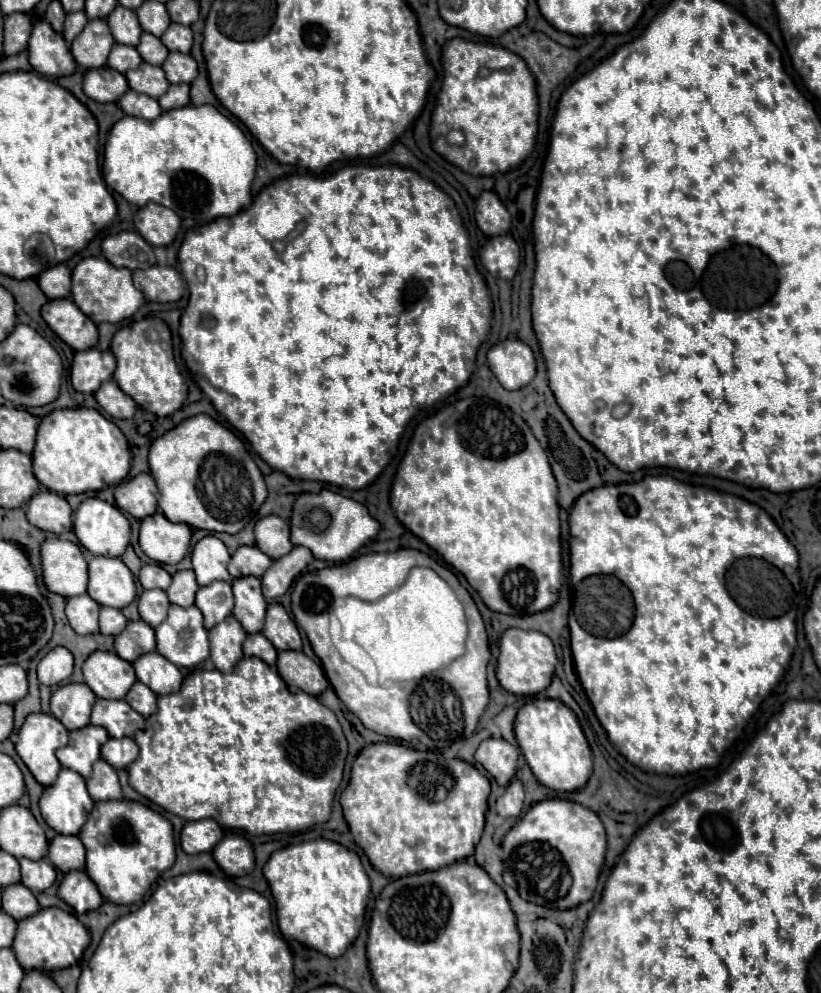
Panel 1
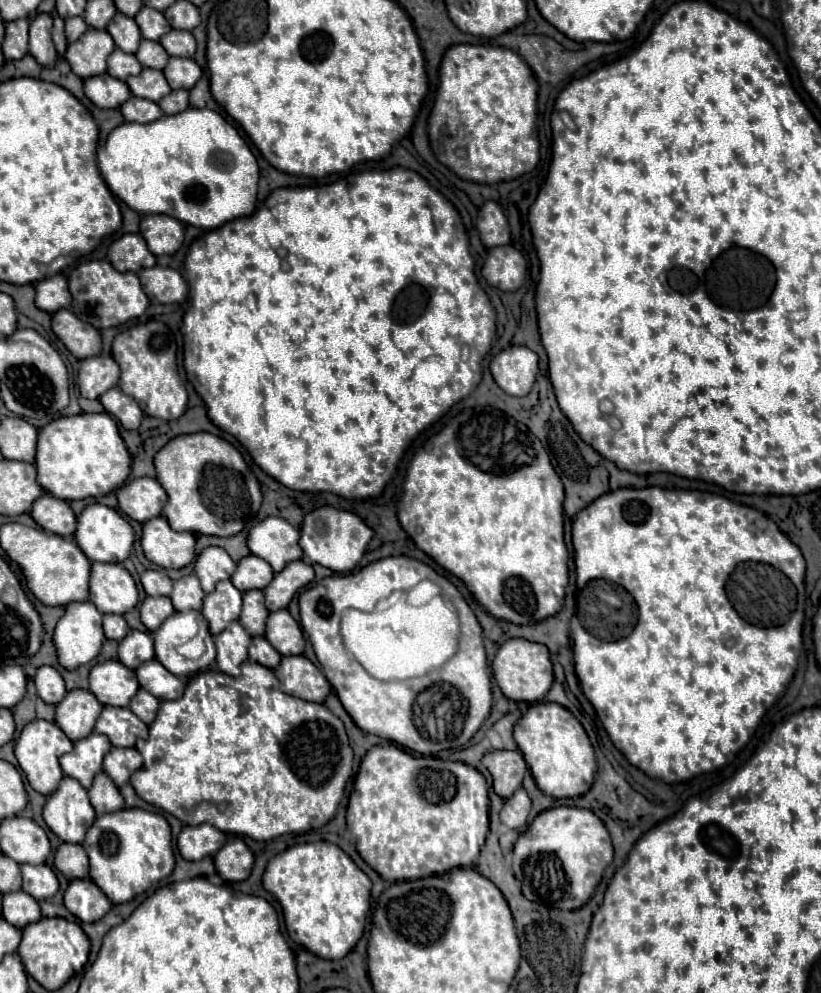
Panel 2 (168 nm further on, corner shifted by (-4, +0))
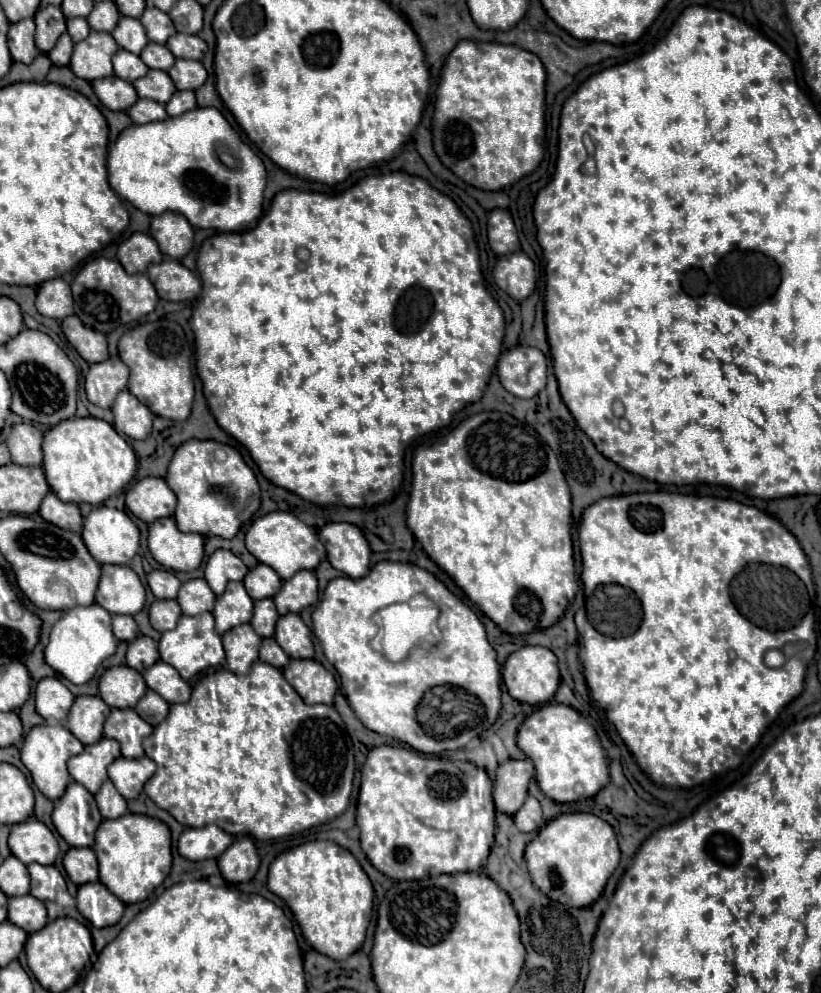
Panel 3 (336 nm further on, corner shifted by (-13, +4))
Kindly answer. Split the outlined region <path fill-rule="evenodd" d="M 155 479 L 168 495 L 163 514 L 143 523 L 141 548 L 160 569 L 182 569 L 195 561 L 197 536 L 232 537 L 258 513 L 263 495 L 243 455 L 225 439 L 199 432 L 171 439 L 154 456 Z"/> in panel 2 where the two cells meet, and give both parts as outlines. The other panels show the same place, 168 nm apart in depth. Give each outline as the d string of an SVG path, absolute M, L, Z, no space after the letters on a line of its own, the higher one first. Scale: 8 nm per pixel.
M199 432L171 439L154 456L155 479L168 495L163 515L174 531L232 537L258 513L263 495L243 455L225 439Z
M163 514L143 523L141 548L144 556L160 569L182 569L195 561L197 536L189 531L174 531Z

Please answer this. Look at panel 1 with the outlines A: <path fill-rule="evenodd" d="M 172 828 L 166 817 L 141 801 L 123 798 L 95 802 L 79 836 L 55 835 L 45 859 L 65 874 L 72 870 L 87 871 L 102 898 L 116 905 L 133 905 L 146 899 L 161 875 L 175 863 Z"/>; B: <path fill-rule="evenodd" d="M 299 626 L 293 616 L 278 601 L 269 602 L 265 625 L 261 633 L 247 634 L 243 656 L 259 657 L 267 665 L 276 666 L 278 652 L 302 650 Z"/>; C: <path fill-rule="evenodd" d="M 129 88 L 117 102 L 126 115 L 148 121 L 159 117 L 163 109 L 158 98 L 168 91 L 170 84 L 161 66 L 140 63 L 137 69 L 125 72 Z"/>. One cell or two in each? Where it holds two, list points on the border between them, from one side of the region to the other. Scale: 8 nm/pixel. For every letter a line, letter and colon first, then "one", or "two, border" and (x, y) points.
A: two, border (80, 836), (84, 847), (85, 869)
B: two, border (261, 633), (270, 642), (279, 651)
C: two, border (129, 88), (148, 94), (157, 100)

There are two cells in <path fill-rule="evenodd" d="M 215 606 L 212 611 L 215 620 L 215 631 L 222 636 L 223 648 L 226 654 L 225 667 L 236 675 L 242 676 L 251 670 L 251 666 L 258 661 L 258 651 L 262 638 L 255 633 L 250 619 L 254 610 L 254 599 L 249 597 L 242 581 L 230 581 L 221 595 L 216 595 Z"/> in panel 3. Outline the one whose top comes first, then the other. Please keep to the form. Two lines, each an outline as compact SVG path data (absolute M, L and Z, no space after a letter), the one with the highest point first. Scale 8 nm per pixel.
M230 581L223 593L216 596L212 615L218 635L222 636L242 623L250 623L254 599L249 597L242 581Z
M242 623L222 635L226 654L225 667L242 676L258 661L262 638L255 633L250 623Z

